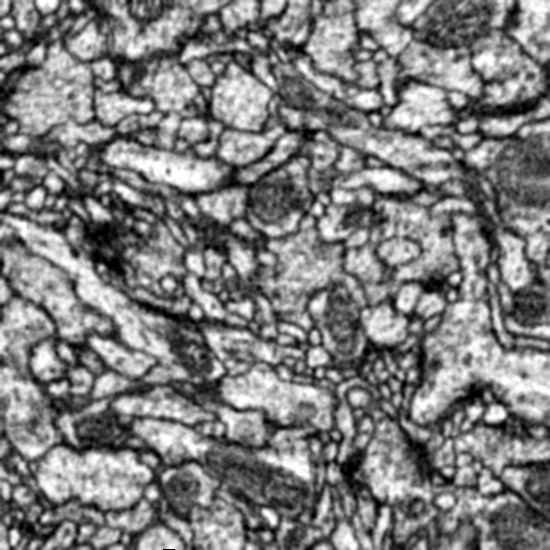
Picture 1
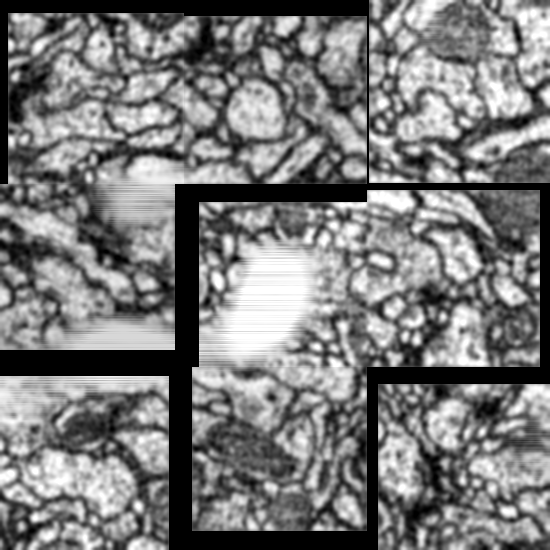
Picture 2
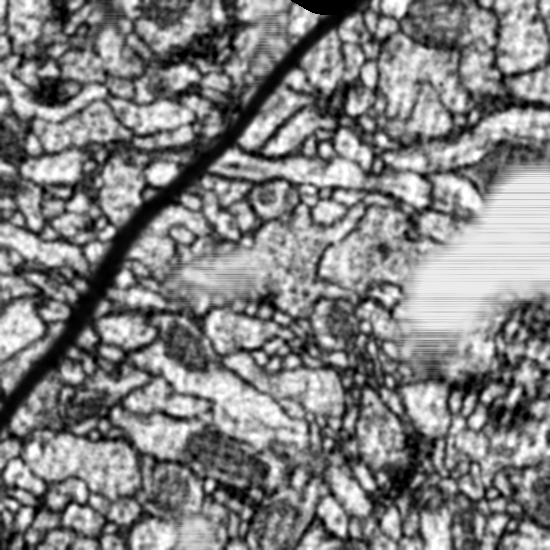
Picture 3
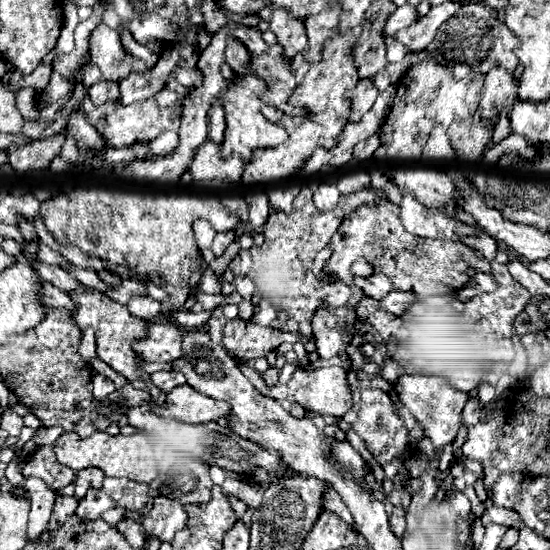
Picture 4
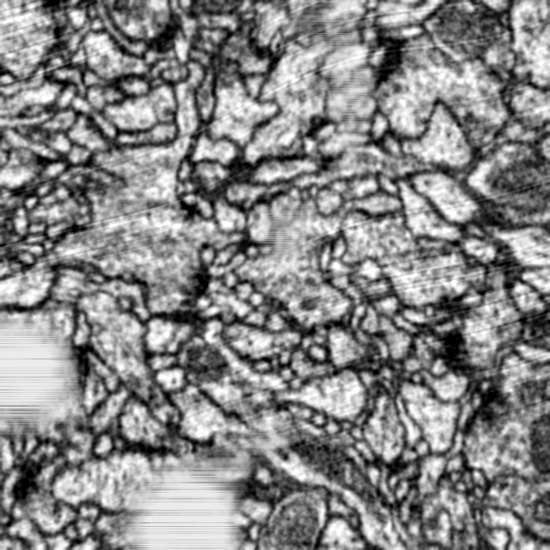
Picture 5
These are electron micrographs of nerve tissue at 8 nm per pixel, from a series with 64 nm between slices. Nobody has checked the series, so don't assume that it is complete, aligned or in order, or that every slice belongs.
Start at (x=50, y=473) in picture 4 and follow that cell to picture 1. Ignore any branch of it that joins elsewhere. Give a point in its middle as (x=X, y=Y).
(x=23, y=497)

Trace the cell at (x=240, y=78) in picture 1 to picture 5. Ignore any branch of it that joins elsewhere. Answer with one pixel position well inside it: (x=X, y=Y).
(x=236, y=114)

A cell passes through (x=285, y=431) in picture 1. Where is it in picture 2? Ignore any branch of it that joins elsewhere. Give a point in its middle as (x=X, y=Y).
(x=307, y=400)

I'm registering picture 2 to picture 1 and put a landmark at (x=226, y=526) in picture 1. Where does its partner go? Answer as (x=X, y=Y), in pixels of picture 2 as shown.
(x=230, y=511)

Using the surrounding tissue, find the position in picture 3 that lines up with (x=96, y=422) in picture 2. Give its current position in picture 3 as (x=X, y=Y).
(x=93, y=401)

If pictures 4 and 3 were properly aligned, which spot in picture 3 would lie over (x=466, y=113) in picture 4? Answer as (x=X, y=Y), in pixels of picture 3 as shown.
(x=452, y=81)

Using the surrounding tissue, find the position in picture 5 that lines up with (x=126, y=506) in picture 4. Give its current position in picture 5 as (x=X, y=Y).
(x=126, y=540)

